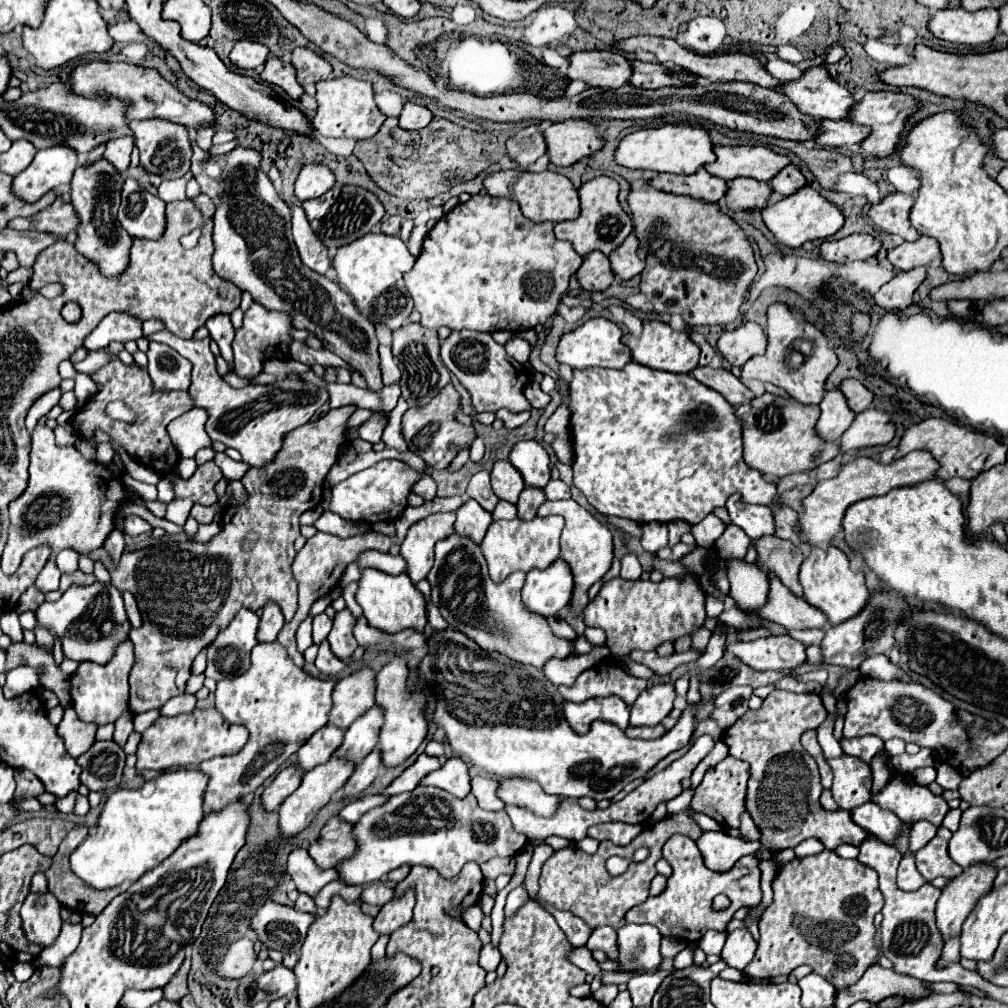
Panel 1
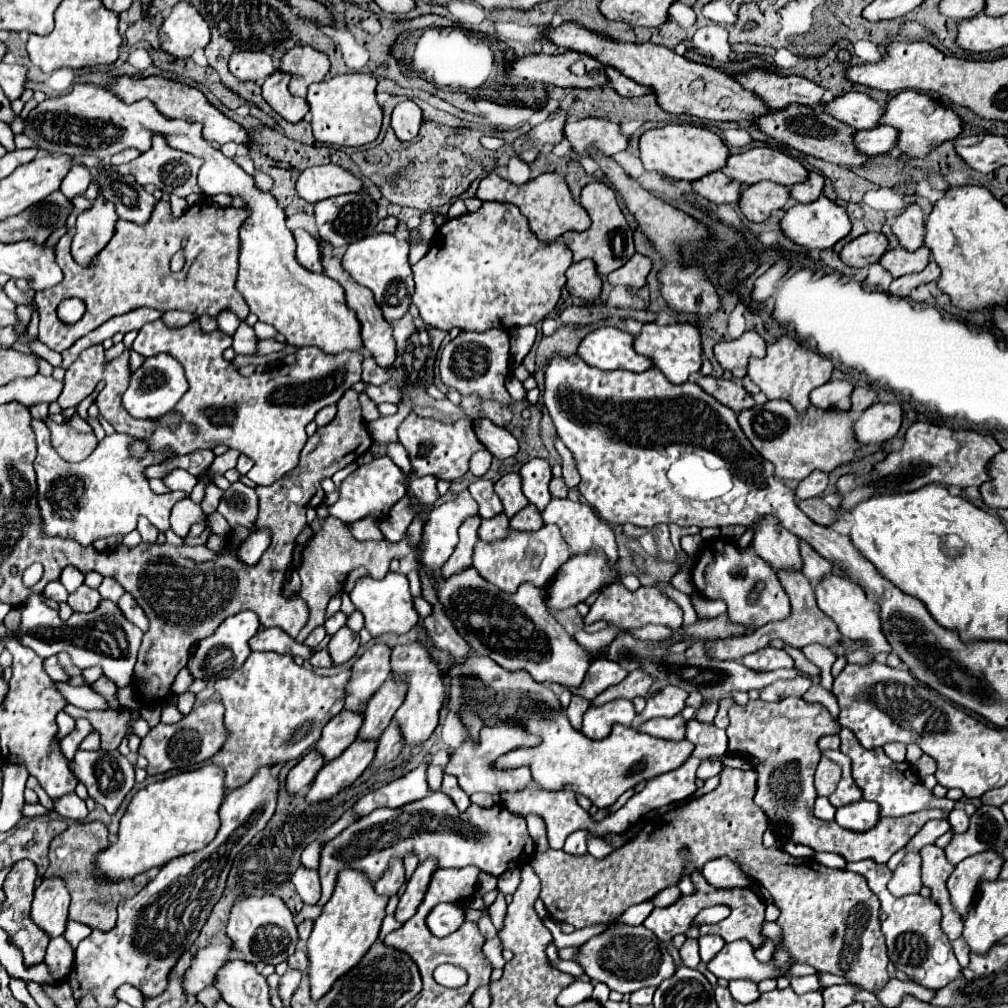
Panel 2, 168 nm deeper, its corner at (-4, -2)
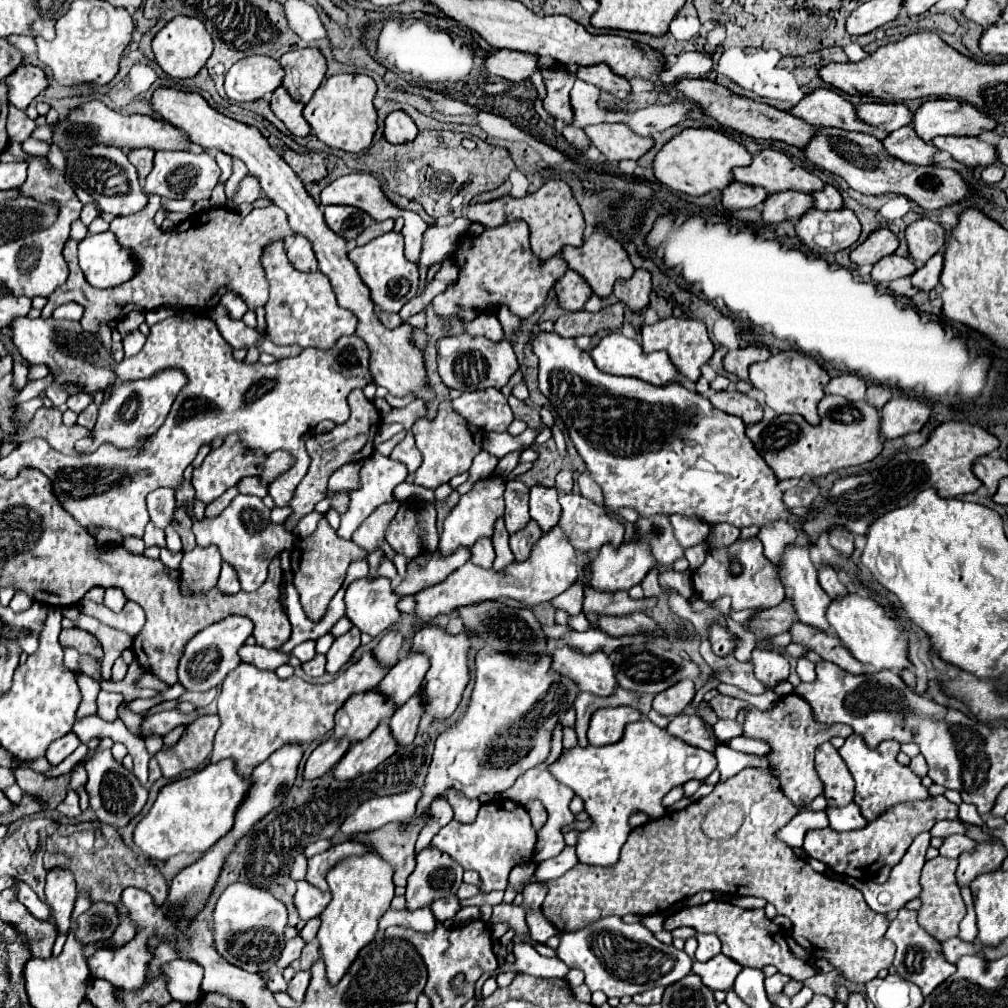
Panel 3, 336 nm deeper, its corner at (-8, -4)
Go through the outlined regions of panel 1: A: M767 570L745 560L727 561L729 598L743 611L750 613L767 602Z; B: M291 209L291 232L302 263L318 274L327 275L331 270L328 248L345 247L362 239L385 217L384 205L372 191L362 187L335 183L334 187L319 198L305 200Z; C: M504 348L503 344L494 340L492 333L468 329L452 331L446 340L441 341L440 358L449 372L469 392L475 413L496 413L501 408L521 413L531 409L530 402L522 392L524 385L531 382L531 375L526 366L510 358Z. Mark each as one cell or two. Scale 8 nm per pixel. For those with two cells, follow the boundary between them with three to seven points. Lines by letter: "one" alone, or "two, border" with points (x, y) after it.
A: one
B: two, border (300, 204), (314, 234), (327, 248)
C: one

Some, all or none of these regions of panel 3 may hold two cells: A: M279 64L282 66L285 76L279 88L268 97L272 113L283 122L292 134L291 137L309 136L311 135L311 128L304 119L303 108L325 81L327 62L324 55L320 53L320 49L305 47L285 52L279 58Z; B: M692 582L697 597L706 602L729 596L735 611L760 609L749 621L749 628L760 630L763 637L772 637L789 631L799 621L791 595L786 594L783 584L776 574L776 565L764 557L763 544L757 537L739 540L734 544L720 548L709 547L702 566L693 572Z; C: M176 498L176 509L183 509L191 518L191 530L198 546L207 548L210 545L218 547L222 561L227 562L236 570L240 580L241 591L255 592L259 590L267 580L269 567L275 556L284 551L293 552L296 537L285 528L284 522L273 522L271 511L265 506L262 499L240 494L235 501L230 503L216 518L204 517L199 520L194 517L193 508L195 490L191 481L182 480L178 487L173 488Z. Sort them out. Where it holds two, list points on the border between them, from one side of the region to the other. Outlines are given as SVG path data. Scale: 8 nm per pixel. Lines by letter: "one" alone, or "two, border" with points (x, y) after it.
A: two, border (280, 85), (283, 85), (294, 99), (304, 104)
B: two, border (786, 594), (776, 606), (760, 610)
C: one

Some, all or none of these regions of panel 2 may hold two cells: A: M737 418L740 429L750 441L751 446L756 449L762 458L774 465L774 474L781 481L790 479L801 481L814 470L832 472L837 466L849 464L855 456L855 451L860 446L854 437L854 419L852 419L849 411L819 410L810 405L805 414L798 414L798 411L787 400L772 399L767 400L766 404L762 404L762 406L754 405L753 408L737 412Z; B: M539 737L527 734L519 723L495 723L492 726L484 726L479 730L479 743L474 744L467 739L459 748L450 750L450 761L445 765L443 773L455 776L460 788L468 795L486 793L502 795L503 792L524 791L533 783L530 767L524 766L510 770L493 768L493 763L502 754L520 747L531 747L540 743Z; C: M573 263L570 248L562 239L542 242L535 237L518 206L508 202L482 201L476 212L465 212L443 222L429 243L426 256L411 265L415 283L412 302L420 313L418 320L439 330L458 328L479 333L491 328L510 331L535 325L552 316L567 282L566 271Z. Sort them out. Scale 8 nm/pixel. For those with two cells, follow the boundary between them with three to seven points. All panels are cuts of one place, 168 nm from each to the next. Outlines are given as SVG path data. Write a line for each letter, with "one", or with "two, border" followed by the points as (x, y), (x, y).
A: one
B: one
C: one

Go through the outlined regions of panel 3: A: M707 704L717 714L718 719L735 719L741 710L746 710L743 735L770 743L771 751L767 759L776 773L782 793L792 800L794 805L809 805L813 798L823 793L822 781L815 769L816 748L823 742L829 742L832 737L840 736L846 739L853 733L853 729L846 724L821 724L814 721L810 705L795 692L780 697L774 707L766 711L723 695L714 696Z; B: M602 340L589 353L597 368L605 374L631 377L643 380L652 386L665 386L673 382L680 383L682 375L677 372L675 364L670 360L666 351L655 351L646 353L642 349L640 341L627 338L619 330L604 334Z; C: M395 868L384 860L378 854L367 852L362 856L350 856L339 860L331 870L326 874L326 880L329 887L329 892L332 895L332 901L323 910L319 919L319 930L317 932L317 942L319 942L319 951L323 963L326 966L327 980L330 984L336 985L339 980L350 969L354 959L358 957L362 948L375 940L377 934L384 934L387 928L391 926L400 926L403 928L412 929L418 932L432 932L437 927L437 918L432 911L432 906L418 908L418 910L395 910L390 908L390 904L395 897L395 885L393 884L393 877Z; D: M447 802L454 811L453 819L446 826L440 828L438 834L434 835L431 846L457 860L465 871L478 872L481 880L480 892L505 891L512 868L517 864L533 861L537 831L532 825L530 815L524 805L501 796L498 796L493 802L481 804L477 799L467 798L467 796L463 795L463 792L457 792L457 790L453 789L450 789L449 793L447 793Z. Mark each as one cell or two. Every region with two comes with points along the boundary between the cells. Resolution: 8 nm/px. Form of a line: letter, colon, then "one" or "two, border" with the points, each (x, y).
A: one
B: one
C: two, border (389, 906), (377, 921), (378, 933)
D: two, border (481, 804), (473, 822), (462, 823), (452, 819)

